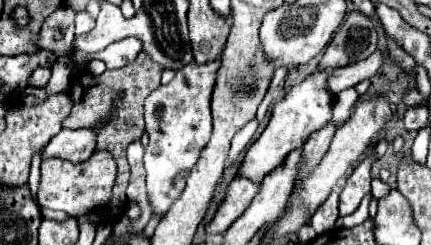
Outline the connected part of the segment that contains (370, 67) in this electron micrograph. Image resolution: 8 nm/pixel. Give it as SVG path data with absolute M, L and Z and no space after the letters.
M377 49L373 55L369 55L363 61L357 61L357 63L333 69L333 75L329 79L329 91L339 93L343 89L355 87L363 79L371 79L379 71L379 67L383 65L383 61L385 61L385 55Z

